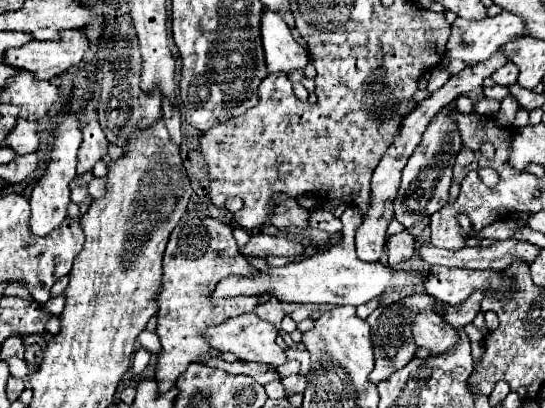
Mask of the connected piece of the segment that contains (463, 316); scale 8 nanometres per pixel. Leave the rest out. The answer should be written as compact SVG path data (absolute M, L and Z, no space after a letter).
M477 289L467 301L463 301L463 303L459 303L459 305L455 305L455 307L445 305L441 317L443 317L451 327L455 327L455 329L465 327L465 325L471 323L471 321L475 319L475 315L479 313L479 303L481 303L481 299L483 299L483 291Z

